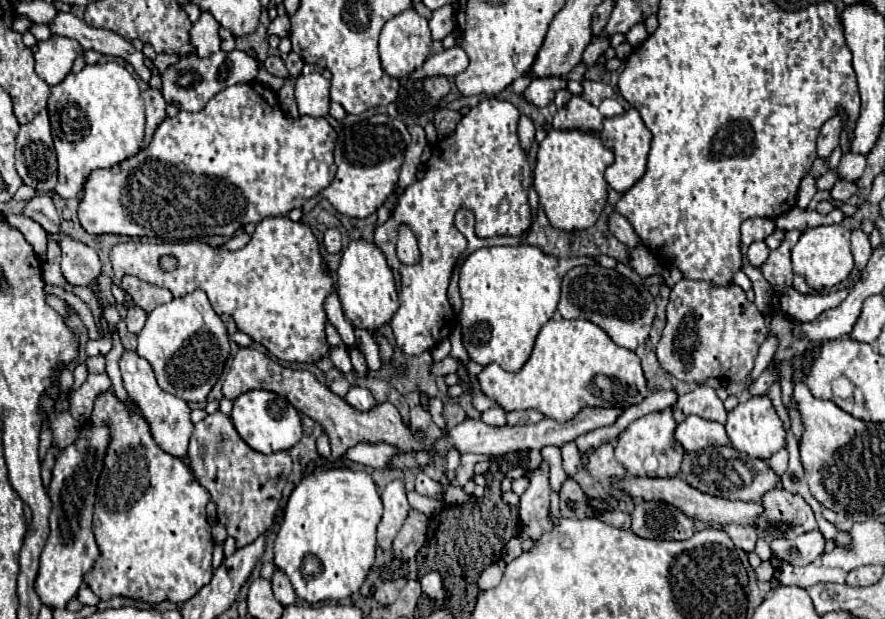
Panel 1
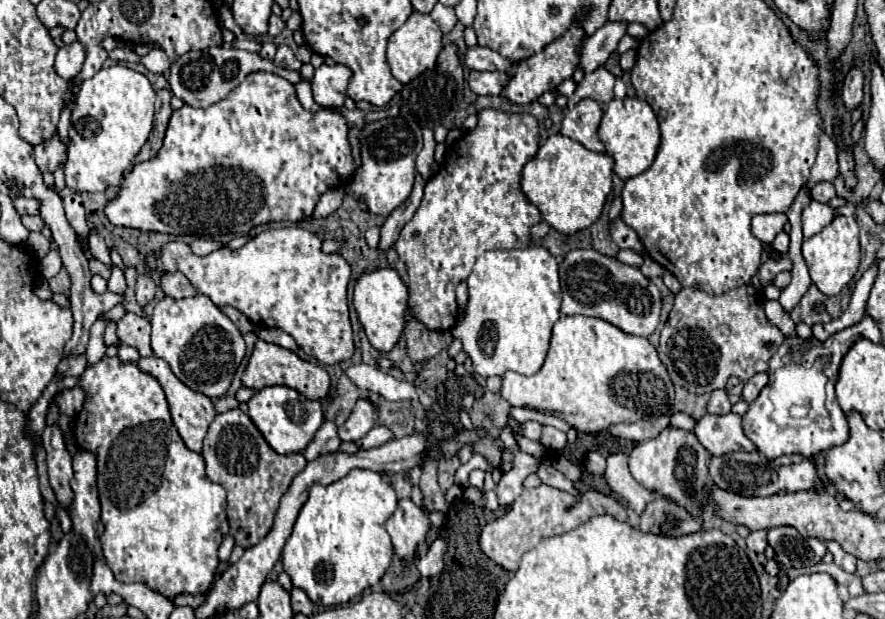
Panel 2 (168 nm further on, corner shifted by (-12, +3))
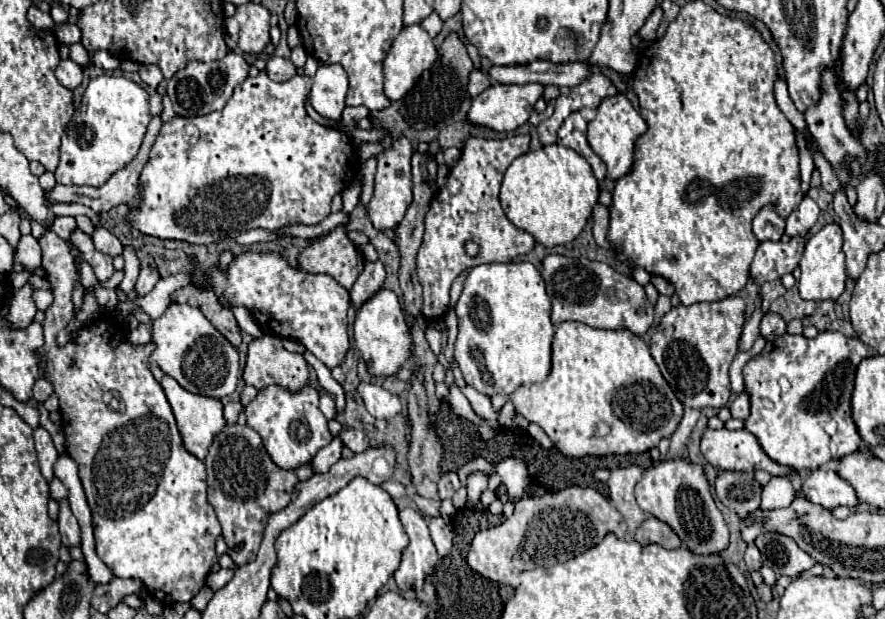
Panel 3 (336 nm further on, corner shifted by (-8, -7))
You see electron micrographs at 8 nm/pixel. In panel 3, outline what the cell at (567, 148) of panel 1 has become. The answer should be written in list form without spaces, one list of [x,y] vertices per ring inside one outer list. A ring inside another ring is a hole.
[[[546,145],[536,151],[528,151],[512,161],[504,173],[500,189],[500,205],[510,219],[522,231],[528,231],[536,243],[544,247],[566,245],[574,241],[592,215],[592,207],[598,203],[598,181],[584,157],[564,145]]]

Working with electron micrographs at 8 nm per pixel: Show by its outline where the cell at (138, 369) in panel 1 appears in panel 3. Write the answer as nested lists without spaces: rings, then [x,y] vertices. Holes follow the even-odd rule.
[[[164,375],[162,379],[162,387],[166,391],[166,397],[170,401],[170,407],[176,415],[176,423],[178,423],[178,429],[180,429],[180,435],[182,435],[182,441],[184,441],[184,447],[198,459],[204,459],[208,455],[208,449],[214,441],[214,437],[220,433],[220,429],[224,429],[226,421],[224,421],[224,407],[222,407],[222,401],[220,399],[214,399],[214,397],[204,397],[204,395],[196,395],[196,393],[190,393],[186,389],[182,389],[178,385],[176,379]]]

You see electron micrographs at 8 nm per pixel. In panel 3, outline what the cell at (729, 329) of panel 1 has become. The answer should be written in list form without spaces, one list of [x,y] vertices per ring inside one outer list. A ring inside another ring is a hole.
[[[726,297],[714,303],[696,303],[670,309],[650,341],[650,351],[664,379],[672,385],[684,407],[724,407],[730,397],[728,367],[738,353],[738,339],[744,325],[744,301]]]

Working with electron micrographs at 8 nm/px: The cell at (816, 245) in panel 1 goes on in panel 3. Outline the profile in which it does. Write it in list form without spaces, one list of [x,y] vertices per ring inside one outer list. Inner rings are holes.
[[[838,223],[824,225],[816,235],[812,235],[804,247],[804,255],[800,261],[800,297],[806,301],[824,301],[824,299],[838,299],[844,291],[846,283],[846,265],[844,265],[844,251],[842,251],[842,233]]]

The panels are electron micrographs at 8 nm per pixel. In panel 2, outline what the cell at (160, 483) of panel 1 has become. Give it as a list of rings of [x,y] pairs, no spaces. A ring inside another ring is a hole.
[[[102,357],[100,363],[96,363],[94,367],[88,367],[84,371],[84,375],[80,377],[80,387],[86,393],[86,403],[84,409],[76,415],[74,419],[74,435],[76,435],[76,443],[80,449],[88,449],[92,453],[96,453],[98,457],[98,489],[100,489],[100,505],[102,505],[102,523],[104,523],[104,533],[100,537],[102,543],[102,551],[106,557],[108,567],[112,569],[114,577],[122,583],[144,583],[148,589],[152,589],[154,593],[160,593],[168,599],[174,599],[180,593],[190,593],[190,595],[202,595],[208,591],[208,587],[214,583],[216,579],[216,569],[218,569],[218,547],[222,543],[222,533],[220,533],[220,523],[226,517],[226,491],[224,487],[220,487],[218,483],[212,483],[206,473],[204,473],[204,459],[200,453],[190,451],[184,441],[180,439],[172,419],[170,419],[170,411],[168,411],[168,403],[166,403],[166,395],[160,387],[160,383],[148,375],[142,373],[136,363],[126,363],[122,365],[118,361],[118,357]]]

